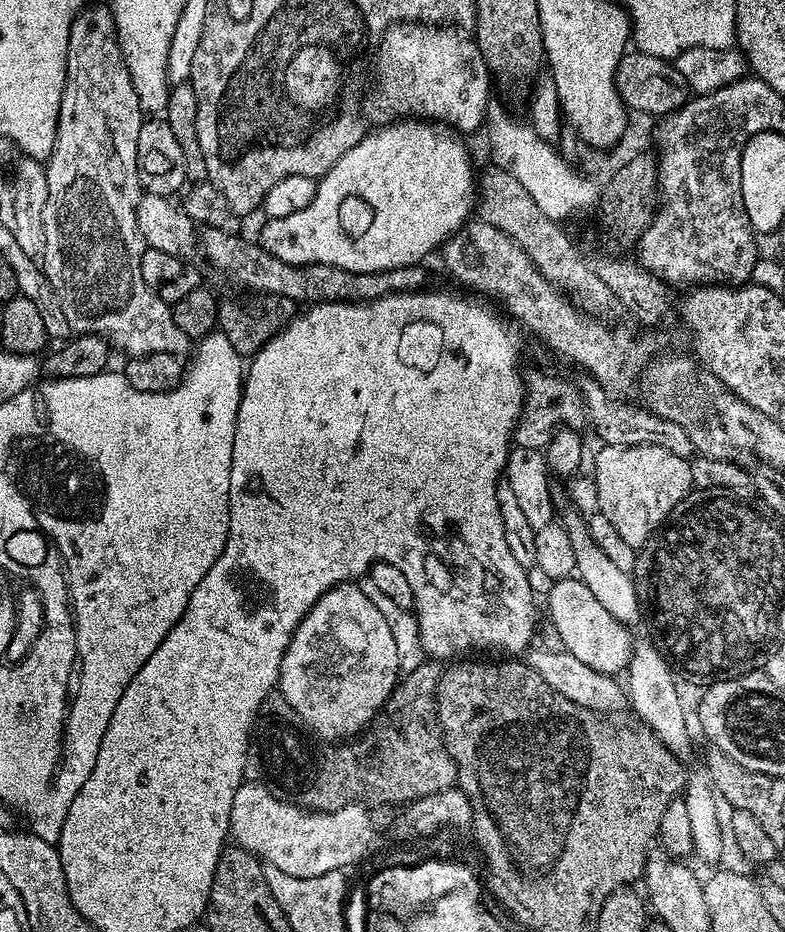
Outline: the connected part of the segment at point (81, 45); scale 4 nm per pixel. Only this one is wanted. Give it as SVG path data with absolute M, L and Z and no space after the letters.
M100 4L85 6L74 18L70 38L68 39L68 65L64 67L64 93L60 99L60 116L56 119L56 141L52 147L52 156L46 162L44 173L48 179L48 193L46 194L46 210L44 211L44 229L46 230L46 250L42 267L46 278L50 278L50 286L54 286L54 294L58 294L58 302L62 306L62 314L66 314L66 322L72 328L73 333L94 334L107 340L113 349L121 348L125 357L149 356L150 354L184 354L190 348L190 341L178 322L174 322L174 314L170 305L162 298L158 298L142 282L142 254L145 250L144 239L138 230L138 218L136 207L142 195L140 187L140 167L138 166L138 130L142 130L145 113L140 106L140 99L132 85L132 79L128 73L128 67L124 61L124 55L120 49L120 39L116 33L116 23L112 17L111 7Z

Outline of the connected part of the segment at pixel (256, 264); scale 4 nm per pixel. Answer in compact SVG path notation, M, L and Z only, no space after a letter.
M204 228L199 233L198 244L204 248L204 256L220 272L233 276L246 288L253 288L253 293L267 294L277 298L285 296L295 300L297 305L314 304L365 304L378 298L386 298L399 292L419 292L425 287L428 272L420 264L402 266L394 270L381 272L351 272L342 270L342 266L325 264L291 264L274 258L259 242L251 244L243 240L243 235L223 232L217 228Z

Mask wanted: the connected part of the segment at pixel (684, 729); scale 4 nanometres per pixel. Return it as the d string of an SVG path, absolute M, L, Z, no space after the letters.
M655 643L635 645L632 661L626 669L626 700L640 715L639 723L651 728L652 733L668 747L671 752L684 754L688 748L688 720L684 717L684 704L676 689L677 677L665 655Z

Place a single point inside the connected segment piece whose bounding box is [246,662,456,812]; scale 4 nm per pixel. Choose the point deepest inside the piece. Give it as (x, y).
(401, 756)

